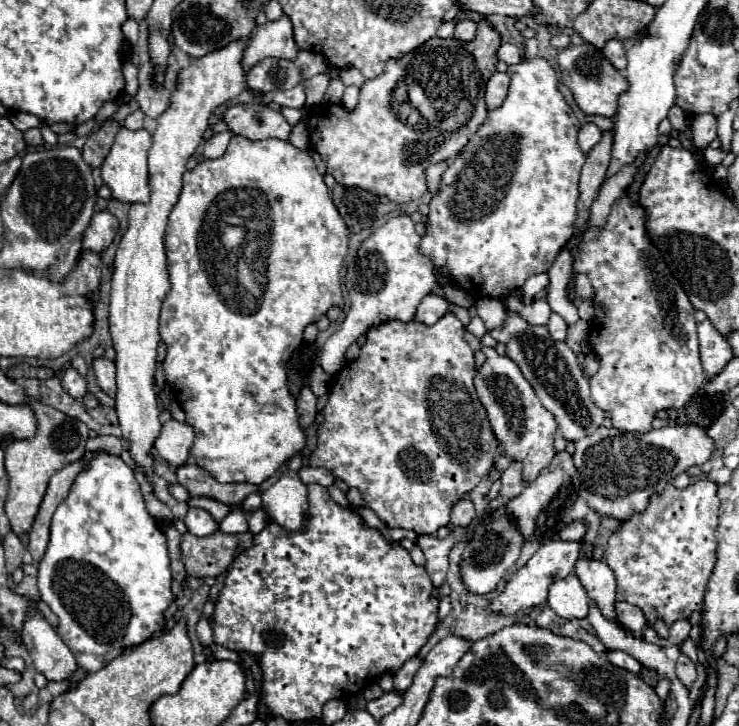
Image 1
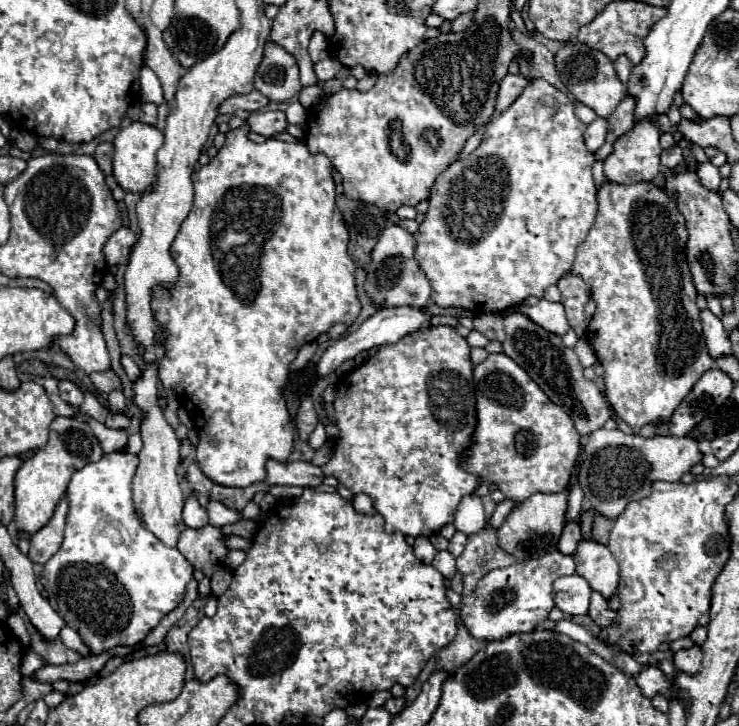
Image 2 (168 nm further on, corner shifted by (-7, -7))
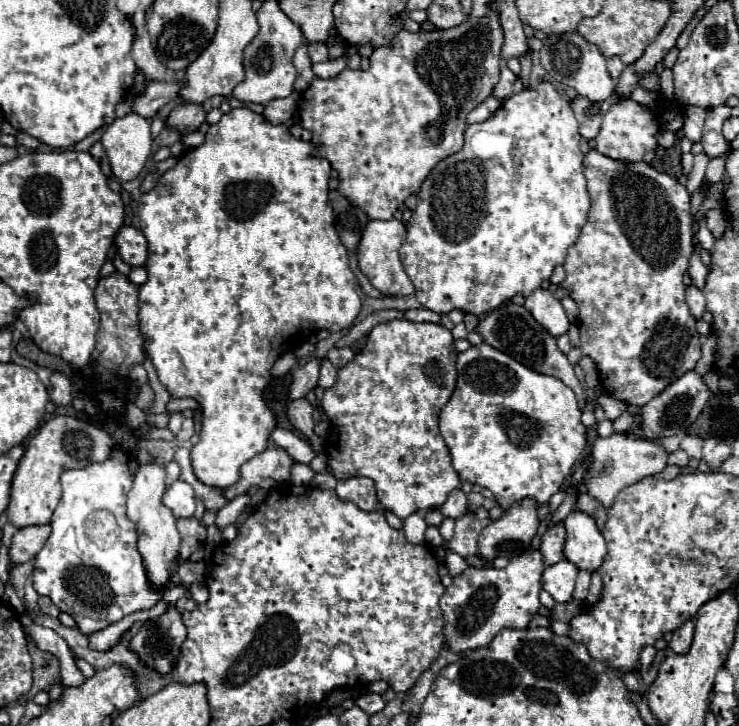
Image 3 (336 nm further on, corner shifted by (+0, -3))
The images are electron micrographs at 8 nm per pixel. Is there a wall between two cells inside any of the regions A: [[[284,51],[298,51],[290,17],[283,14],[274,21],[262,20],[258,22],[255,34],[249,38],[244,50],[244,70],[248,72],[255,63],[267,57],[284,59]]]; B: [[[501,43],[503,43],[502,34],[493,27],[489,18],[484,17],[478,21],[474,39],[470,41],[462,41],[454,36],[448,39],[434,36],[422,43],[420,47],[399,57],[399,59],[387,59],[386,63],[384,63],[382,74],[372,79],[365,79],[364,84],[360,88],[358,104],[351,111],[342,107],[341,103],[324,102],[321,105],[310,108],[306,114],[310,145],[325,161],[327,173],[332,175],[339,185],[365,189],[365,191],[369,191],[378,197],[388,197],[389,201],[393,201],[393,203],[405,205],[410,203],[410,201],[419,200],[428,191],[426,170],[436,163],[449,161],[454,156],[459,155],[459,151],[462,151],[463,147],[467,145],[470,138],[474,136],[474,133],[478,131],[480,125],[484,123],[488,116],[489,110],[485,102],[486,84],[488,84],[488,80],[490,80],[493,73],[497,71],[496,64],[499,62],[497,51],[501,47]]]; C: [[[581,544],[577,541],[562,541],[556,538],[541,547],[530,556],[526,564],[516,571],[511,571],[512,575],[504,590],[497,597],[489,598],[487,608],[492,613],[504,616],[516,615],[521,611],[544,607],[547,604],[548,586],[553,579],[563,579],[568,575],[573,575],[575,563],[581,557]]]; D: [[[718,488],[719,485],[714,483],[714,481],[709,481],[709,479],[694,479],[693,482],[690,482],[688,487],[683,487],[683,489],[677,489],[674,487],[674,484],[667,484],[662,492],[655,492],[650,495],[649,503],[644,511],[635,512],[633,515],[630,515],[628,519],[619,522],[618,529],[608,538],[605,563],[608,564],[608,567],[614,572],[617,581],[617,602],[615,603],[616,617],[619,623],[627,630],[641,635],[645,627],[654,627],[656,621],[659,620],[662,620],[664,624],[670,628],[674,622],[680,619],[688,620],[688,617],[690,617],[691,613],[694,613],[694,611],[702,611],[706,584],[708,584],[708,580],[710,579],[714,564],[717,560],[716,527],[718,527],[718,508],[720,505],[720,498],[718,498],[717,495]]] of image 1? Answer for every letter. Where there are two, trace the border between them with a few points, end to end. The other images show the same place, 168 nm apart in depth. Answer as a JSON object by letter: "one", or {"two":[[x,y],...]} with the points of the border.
{"A":"one","B":"one","C":"one","D":{"two":[[617,602],[625,601],[634,604],[643,614],[647,626]]}}

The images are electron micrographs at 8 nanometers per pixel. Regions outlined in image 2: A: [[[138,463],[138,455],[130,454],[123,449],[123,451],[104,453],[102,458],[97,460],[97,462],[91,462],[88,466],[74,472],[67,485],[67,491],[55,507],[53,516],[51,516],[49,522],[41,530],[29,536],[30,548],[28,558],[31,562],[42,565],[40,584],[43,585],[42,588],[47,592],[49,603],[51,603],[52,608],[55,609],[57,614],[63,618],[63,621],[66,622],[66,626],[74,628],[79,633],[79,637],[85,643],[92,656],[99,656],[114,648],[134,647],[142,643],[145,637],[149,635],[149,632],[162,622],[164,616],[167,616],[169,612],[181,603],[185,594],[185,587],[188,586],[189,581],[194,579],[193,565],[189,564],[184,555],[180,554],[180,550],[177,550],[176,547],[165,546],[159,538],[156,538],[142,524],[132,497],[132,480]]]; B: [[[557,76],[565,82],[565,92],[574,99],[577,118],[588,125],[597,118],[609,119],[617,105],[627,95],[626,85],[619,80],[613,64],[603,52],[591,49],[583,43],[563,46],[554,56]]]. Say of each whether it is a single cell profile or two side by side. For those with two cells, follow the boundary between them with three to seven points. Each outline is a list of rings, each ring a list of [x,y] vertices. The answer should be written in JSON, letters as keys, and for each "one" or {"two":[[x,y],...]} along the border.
{"A":{"two":[[65,493],[68,508],[63,528],[63,538],[58,549],[42,565]]},"B":{"two":[[574,101],[578,100],[584,103],[600,117]]}}

